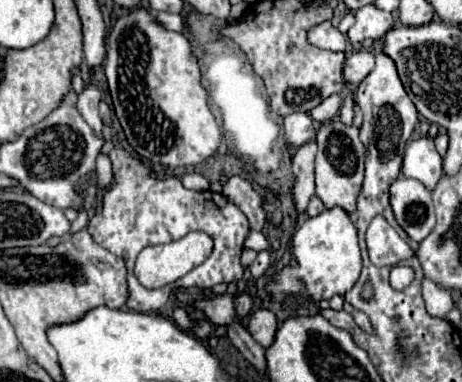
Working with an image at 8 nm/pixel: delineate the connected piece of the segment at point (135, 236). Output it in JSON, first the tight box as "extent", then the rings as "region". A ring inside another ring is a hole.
{"extent":[88,148,250,312],"region":[[[114,148],[110,152],[110,160],[114,166],[114,184],[112,188],[104,194],[104,208],[100,214],[96,214],[90,224],[88,232],[92,238],[122,258],[128,268],[128,308],[136,312],[154,312],[162,308],[168,300],[168,290],[170,288],[210,288],[220,282],[234,282],[240,280],[244,274],[244,268],[240,266],[240,254],[244,246],[244,238],[250,230],[250,222],[246,214],[234,206],[224,194],[206,190],[206,192],[196,192],[196,190],[186,190],[180,182],[180,178],[166,178],[158,180],[150,176],[150,170],[130,152],[122,148]],[[188,232],[206,232],[214,240],[214,248],[210,256],[194,270],[190,270],[184,278],[176,280],[174,284],[168,284],[160,290],[148,290],[140,286],[140,282],[134,276],[134,260],[140,254],[144,246],[152,244],[166,244],[172,240],[180,240]]]}

